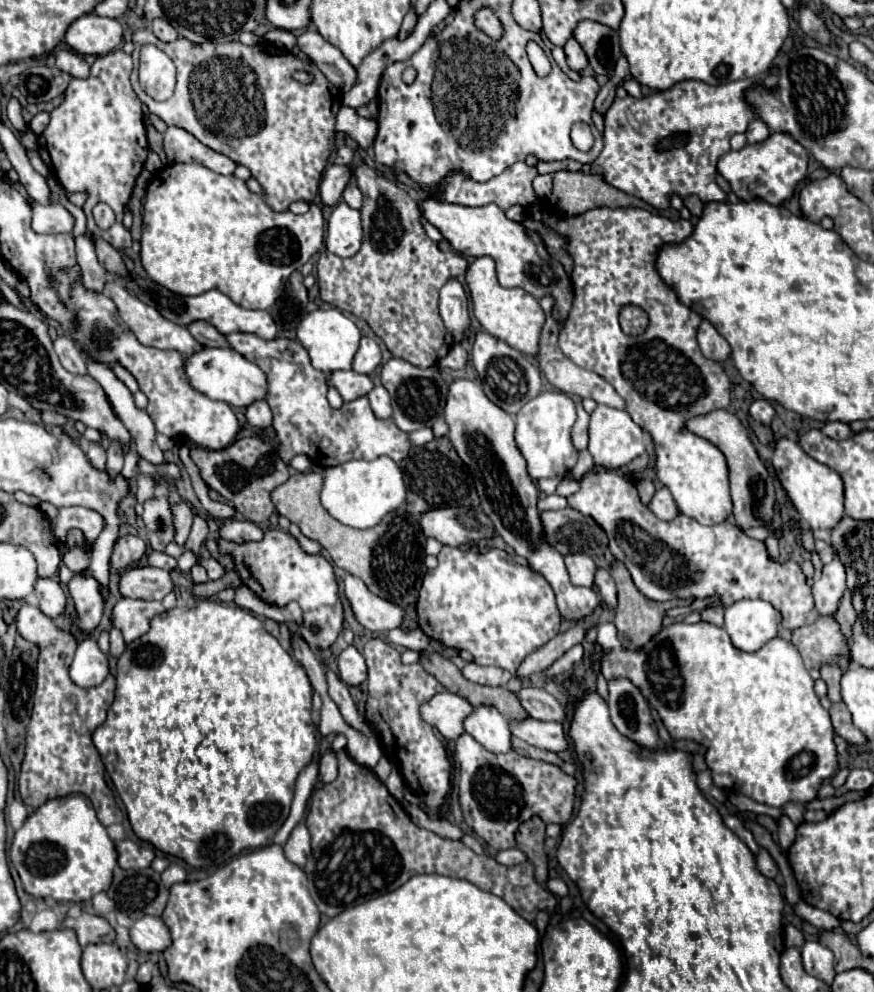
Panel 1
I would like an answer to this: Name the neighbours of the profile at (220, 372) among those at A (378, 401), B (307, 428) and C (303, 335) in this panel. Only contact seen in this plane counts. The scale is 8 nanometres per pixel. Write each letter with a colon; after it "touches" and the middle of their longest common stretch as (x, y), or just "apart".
A: apart
B: touches (256, 366)
C: apart

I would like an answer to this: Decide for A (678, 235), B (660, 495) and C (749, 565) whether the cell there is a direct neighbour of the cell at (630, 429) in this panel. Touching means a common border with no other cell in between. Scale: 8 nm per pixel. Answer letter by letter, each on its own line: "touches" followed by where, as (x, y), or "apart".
A: touches (634, 421)
B: apart
C: touches (607, 468)

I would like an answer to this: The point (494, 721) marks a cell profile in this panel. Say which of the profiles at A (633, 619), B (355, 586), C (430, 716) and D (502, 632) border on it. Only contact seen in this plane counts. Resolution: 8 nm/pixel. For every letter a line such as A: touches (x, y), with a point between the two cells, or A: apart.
A: apart
B: apart
C: touches (464, 719)
D: apart

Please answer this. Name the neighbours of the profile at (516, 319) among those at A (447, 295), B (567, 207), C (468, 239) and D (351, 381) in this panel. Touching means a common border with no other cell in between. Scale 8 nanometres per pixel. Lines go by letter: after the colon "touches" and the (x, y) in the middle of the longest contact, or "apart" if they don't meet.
A: touches (468, 300)
B: apart
C: touches (500, 283)
D: apart

